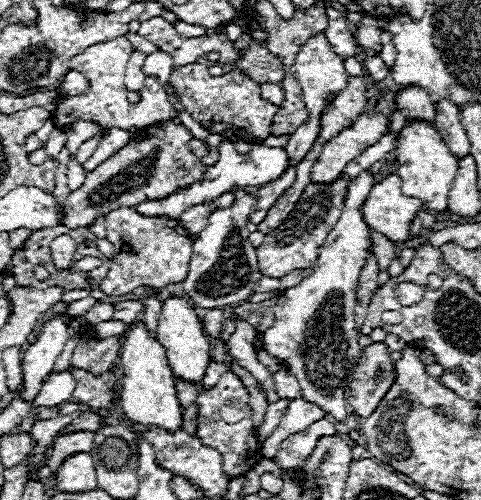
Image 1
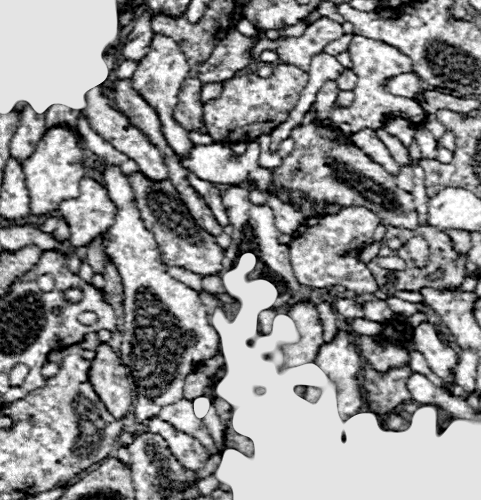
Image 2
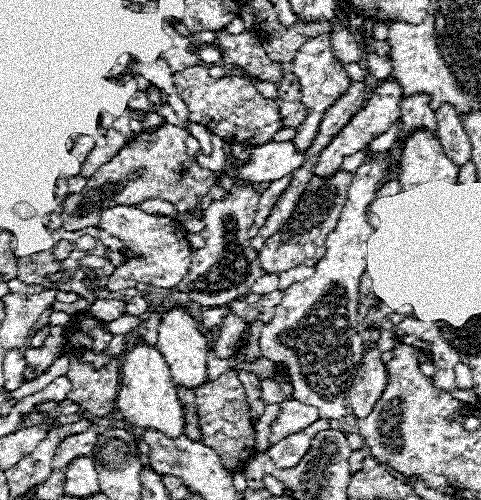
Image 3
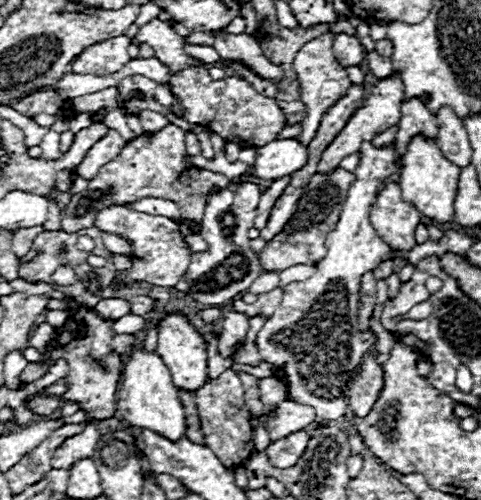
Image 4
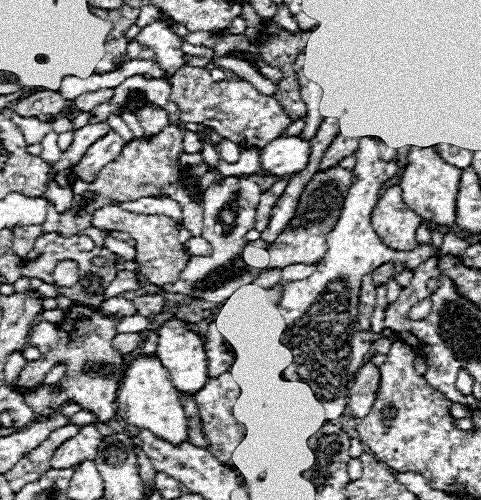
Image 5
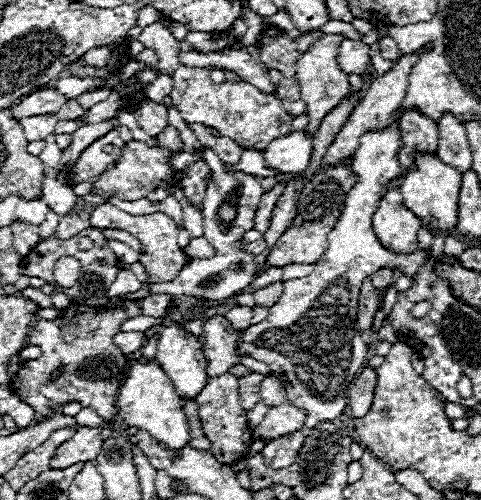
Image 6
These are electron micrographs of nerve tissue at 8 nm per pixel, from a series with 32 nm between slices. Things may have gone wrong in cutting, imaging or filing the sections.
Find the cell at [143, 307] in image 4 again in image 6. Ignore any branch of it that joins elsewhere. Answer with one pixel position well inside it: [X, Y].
[154, 306]

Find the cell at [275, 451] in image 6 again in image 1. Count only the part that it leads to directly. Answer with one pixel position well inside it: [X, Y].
[296, 448]

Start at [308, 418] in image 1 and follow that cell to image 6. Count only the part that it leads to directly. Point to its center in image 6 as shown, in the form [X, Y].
[280, 420]

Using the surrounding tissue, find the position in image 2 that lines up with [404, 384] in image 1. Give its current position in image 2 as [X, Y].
[76, 384]

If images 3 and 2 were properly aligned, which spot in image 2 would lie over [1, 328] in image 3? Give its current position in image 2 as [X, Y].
[479, 328]

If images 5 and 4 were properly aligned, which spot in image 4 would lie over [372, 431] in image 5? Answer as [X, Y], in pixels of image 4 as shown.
[372, 431]

